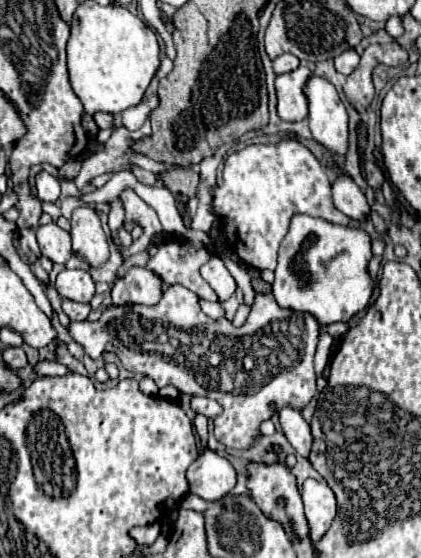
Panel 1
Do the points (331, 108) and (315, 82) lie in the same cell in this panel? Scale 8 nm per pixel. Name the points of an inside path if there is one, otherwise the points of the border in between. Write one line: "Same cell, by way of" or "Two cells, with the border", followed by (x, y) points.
Same cell, by way of (325, 94)

